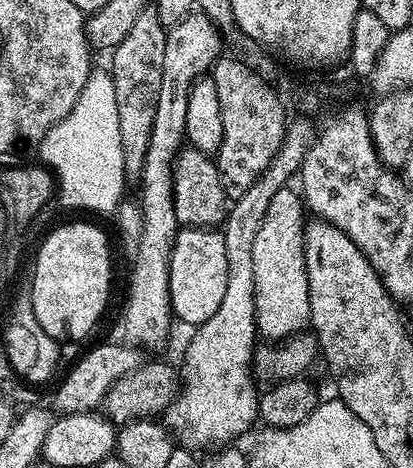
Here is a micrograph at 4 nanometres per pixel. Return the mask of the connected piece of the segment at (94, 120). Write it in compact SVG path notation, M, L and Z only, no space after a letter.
M93 68L86 79L86 87L82 87L82 95L78 95L78 103L46 135L38 146L39 160L54 174L54 181L62 185L59 204L68 209L85 209L88 213L115 214L121 201L125 200L124 160L122 159L122 131L118 131L118 99L114 95L114 79L111 72Z

